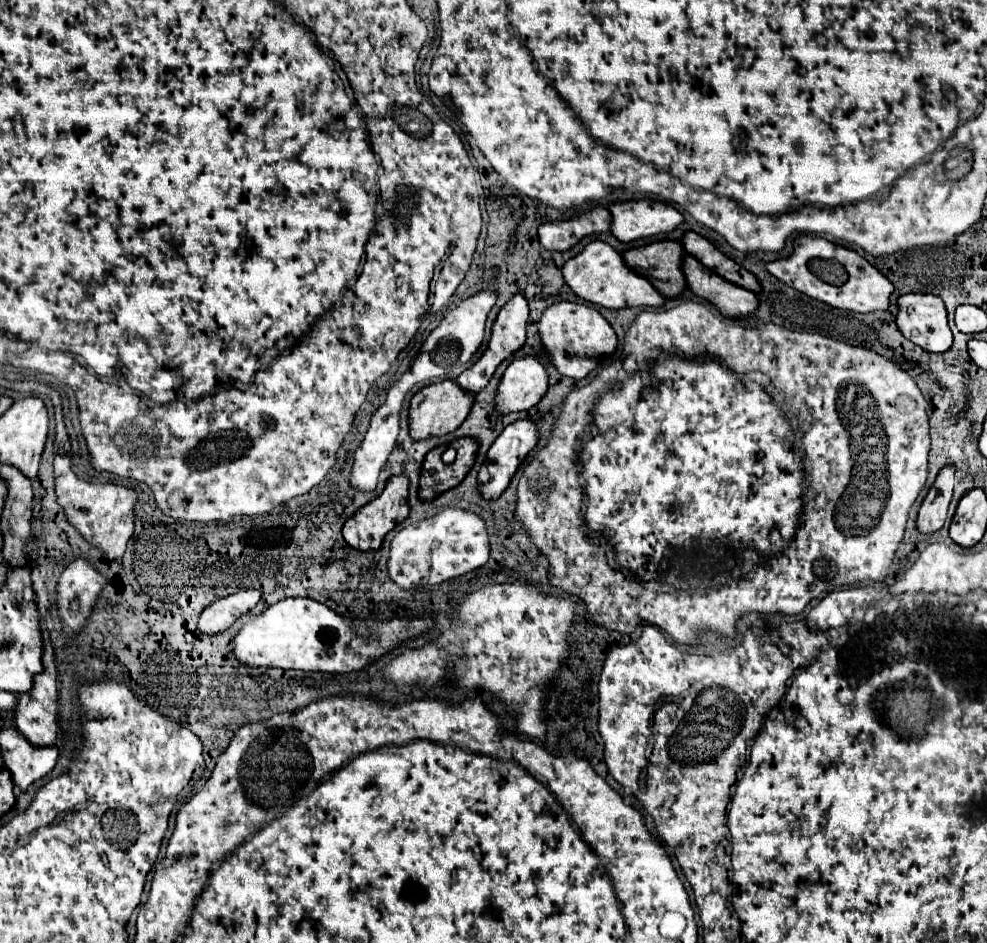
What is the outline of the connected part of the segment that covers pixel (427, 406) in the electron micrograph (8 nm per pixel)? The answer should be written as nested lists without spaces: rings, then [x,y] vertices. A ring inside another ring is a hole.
[[[445,380],[445,382],[421,388],[411,400],[411,410],[409,410],[411,438],[425,440],[431,436],[445,436],[457,430],[469,416],[471,406],[473,406],[473,394],[467,390],[461,390],[461,386],[455,384],[453,380]]]

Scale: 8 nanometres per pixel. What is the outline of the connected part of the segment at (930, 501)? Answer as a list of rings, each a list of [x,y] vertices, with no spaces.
[[[945,466],[937,474],[935,484],[931,486],[929,494],[925,496],[925,500],[919,508],[919,516],[917,516],[919,532],[931,534],[931,532],[937,532],[939,528],[943,528],[947,508],[949,508],[949,502],[953,496],[953,486],[955,486],[953,474],[955,474],[955,466]]]

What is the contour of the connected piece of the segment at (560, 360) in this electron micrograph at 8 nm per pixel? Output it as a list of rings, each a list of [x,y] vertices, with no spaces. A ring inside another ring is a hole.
[[[559,302],[549,306],[539,320],[539,332],[557,370],[573,380],[583,380],[599,366],[599,358],[611,356],[617,348],[617,334],[611,324],[595,308],[577,302]]]

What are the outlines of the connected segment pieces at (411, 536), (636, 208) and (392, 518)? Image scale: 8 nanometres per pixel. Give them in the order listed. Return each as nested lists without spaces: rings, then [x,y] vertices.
[[[445,508],[431,518],[403,528],[391,542],[387,566],[389,576],[397,586],[423,588],[481,568],[489,560],[489,552],[491,544],[485,520],[469,510]]]
[[[647,198],[613,204],[609,206],[609,212],[613,216],[611,234],[625,244],[673,232],[679,224],[683,224],[683,216],[677,208]]]
[[[405,474],[399,476],[391,476],[385,490],[381,492],[381,496],[377,496],[375,500],[371,500],[369,504],[365,504],[363,508],[359,508],[343,526],[343,538],[349,546],[357,548],[357,550],[379,550],[383,544],[383,538],[409,516],[409,502],[407,502],[407,494],[409,494],[409,478]]]

